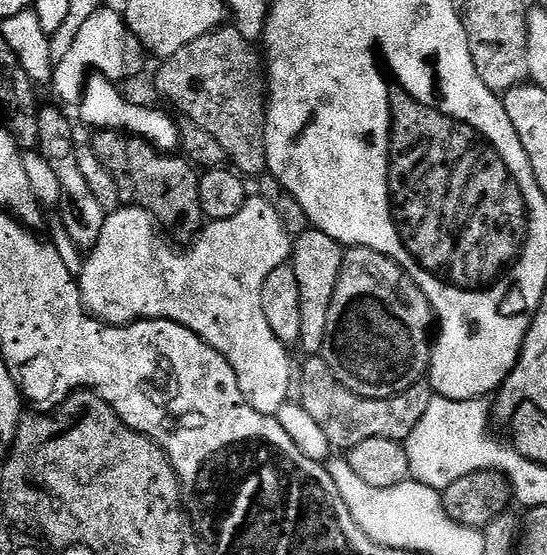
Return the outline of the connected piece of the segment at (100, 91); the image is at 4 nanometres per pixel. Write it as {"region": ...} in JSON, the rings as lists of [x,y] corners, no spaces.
{"region":[[[91,72],[87,76],[86,87],[82,91],[82,100],[78,106],[82,125],[94,131],[125,131],[135,138],[148,141],[158,151],[166,154],[177,152],[180,147],[180,129],[177,120],[173,120],[158,109],[148,109],[128,102],[117,87],[119,86],[113,80],[98,72]]]}

